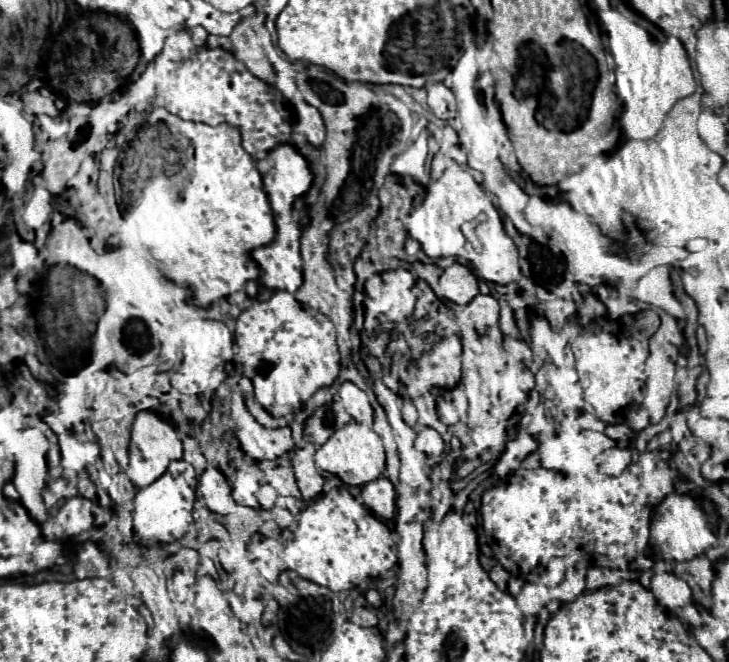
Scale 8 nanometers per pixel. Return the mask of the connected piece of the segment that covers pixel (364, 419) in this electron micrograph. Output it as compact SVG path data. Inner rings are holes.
M342 383L340 385L340 401L346 409L346 413L356 423L370 425L374 421L374 411L370 407L370 401L362 389L358 389L354 383Z

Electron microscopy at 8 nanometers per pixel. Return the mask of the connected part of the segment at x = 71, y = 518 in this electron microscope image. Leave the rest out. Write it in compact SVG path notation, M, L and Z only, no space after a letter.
M72 497L66 499L52 521L42 525L42 533L48 539L70 539L94 527L92 515L92 501L86 497Z

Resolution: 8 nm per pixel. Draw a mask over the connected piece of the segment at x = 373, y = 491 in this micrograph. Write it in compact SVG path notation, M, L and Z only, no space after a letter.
M380 477L376 481L370 481L368 485L362 487L362 499L364 503L384 519L392 519L396 515L396 505L394 505L394 485L388 477Z

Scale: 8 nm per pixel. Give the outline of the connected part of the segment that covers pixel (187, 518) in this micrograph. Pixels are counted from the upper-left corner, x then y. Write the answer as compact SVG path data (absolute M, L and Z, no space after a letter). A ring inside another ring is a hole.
M184 459L172 461L170 467L148 487L138 489L134 497L134 539L138 543L174 541L182 537L192 521L196 495L196 473Z

